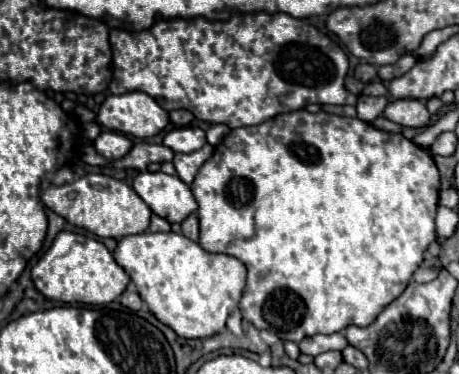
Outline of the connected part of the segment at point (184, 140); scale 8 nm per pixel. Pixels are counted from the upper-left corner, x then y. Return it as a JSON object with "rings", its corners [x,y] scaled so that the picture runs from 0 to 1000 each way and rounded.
{"rings":[[[407,337],[407,342],[377,342],[373,353],[359,358],[355,385],[364,396],[373,396],[377,406],[394,406],[394,412],[412,412],[434,401],[447,385],[447,353],[429,337]]]}

